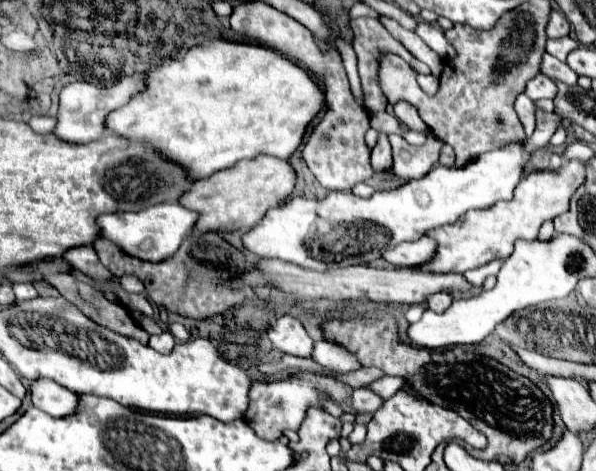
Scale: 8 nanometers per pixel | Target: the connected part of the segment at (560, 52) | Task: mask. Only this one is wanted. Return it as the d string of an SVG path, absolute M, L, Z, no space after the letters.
M572 37L548 39L548 43L546 43L546 51L548 51L552 57L560 59L560 61L566 61L566 55L568 55L570 51L574 51L576 47L578 47L578 41L572 39Z

